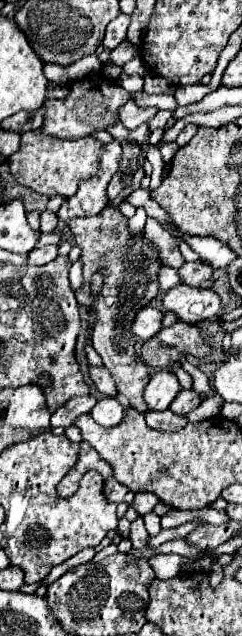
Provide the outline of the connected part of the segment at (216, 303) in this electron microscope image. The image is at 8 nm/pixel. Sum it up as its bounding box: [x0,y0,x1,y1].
[162,285,222,325]

